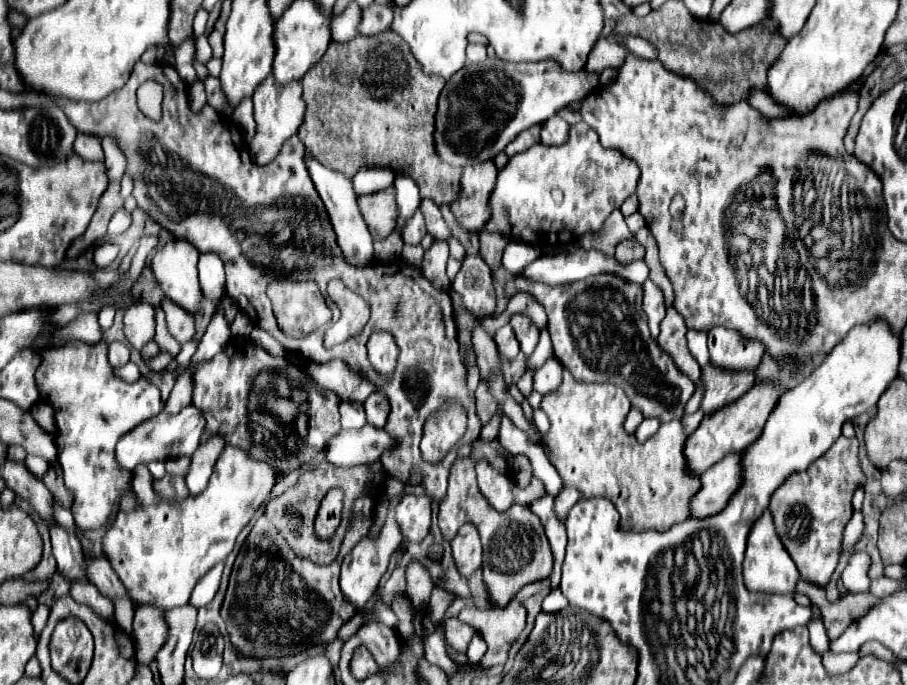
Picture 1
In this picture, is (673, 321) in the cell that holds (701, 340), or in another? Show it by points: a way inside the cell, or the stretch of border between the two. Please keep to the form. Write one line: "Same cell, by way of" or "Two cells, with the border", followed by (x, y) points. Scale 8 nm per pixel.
Two cells, with the border (688, 330), (686, 338), (688, 341), (688, 346), (691, 355), (697, 360), (697, 363), (702, 367)

